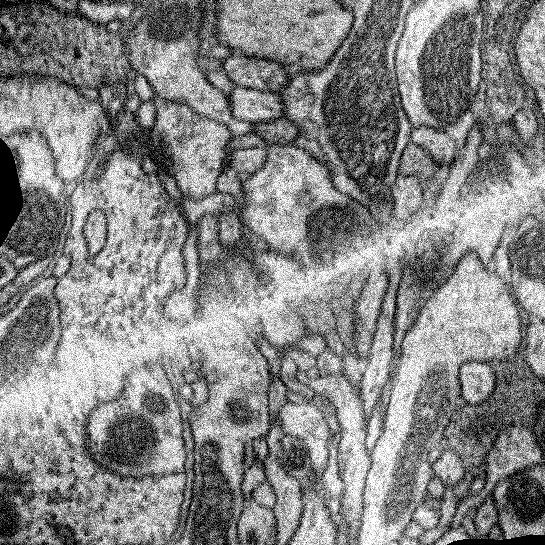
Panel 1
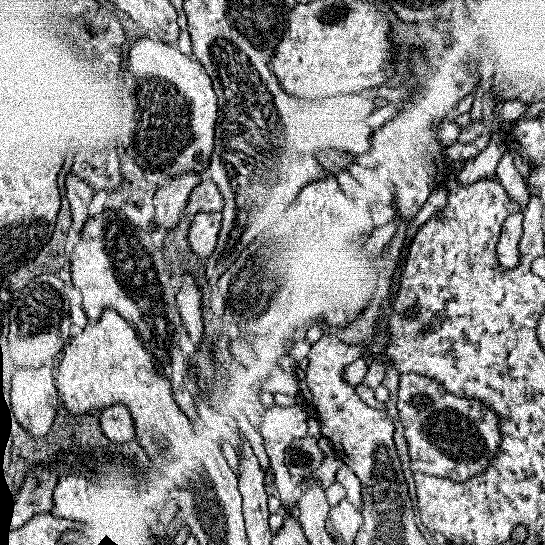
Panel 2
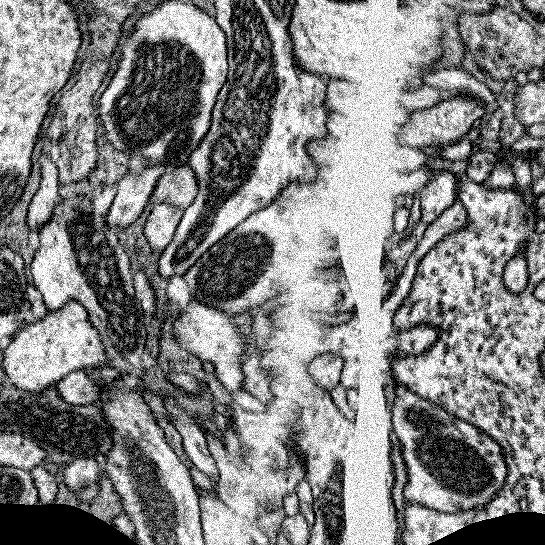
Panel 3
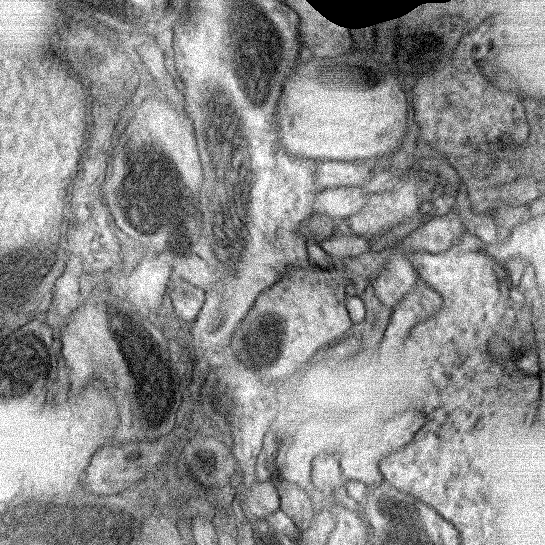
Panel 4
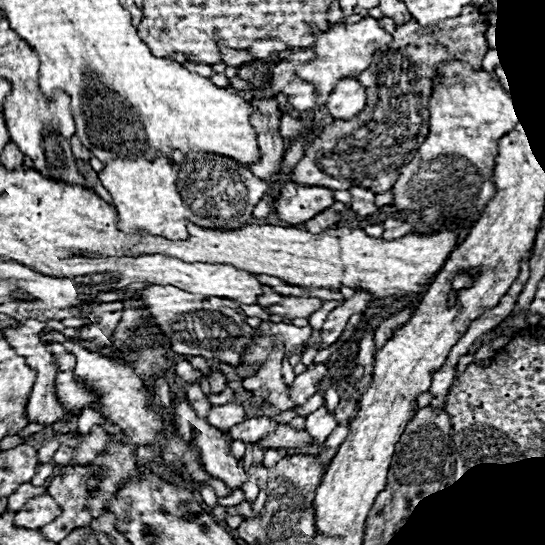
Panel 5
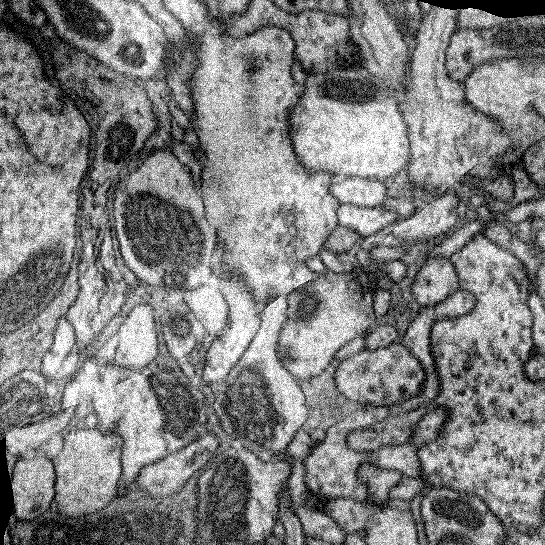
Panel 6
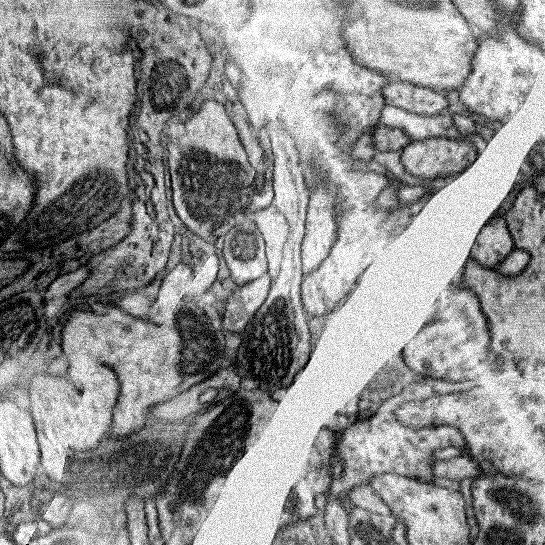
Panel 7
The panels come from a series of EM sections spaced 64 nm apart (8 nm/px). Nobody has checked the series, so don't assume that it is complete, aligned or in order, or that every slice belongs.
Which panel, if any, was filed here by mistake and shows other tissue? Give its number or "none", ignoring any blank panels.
5

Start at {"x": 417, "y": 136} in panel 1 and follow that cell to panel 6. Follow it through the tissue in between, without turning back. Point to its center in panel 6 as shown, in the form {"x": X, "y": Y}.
{"x": 138, "y": 339}

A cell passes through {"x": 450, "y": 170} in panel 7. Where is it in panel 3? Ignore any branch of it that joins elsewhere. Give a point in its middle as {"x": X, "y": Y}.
{"x": 444, "y": 126}

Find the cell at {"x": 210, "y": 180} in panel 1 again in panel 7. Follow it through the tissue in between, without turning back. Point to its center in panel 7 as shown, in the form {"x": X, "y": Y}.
{"x": 495, "y": 241}

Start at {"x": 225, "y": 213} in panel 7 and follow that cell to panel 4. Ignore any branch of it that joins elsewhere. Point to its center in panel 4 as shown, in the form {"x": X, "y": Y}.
{"x": 155, "y": 190}

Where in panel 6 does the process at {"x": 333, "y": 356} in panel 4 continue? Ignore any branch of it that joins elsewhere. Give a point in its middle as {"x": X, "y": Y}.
{"x": 384, "y": 336}

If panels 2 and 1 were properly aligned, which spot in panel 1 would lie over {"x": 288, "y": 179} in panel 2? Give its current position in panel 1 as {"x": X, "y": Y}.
{"x": 329, "y": 154}

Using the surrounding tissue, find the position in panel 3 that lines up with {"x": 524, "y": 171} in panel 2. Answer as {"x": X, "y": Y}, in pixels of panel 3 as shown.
{"x": 542, "y": 186}

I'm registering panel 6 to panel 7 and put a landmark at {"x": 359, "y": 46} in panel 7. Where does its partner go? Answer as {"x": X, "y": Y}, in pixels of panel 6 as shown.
{"x": 313, "y": 146}

